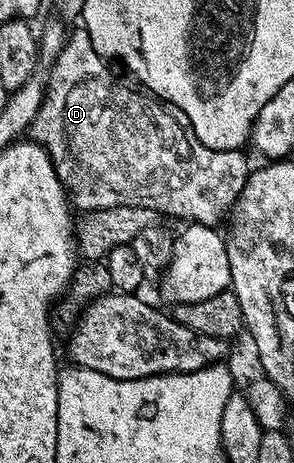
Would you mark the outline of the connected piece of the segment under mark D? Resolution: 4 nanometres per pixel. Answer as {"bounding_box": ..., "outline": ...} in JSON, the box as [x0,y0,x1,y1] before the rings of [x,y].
{"bounding_box":[28,26,250,225],"outline":[[[76,26],[73,32],[71,29],[64,48],[51,61],[52,73],[46,76],[43,104],[28,131],[29,137],[48,151],[71,203],[84,212],[130,206],[148,208],[154,214],[178,216],[182,222],[219,225],[219,220],[223,221],[231,213],[232,205],[248,181],[250,163],[243,156],[245,153],[234,148],[214,150],[206,146],[194,134],[186,114],[172,100],[140,86],[131,88],[123,84],[116,80],[108,64],[94,50],[90,34],[83,26]]]}

